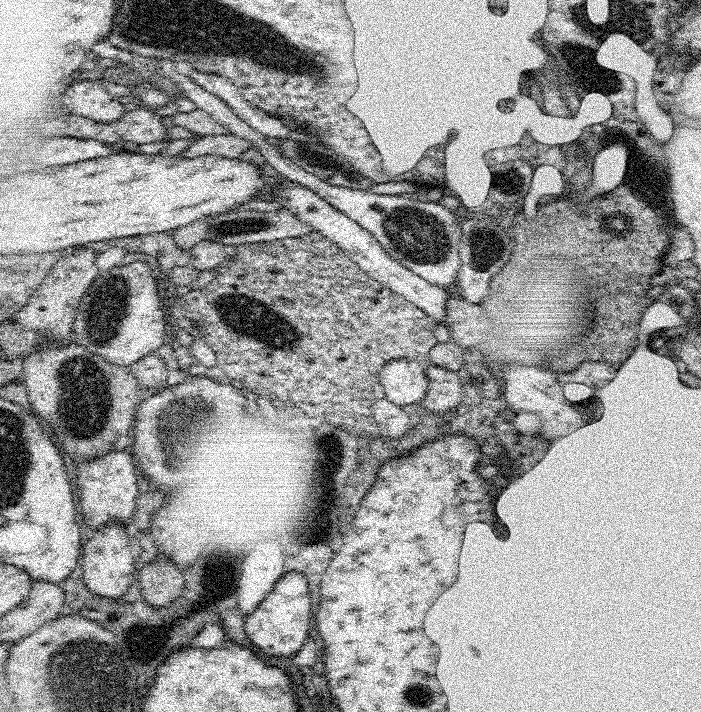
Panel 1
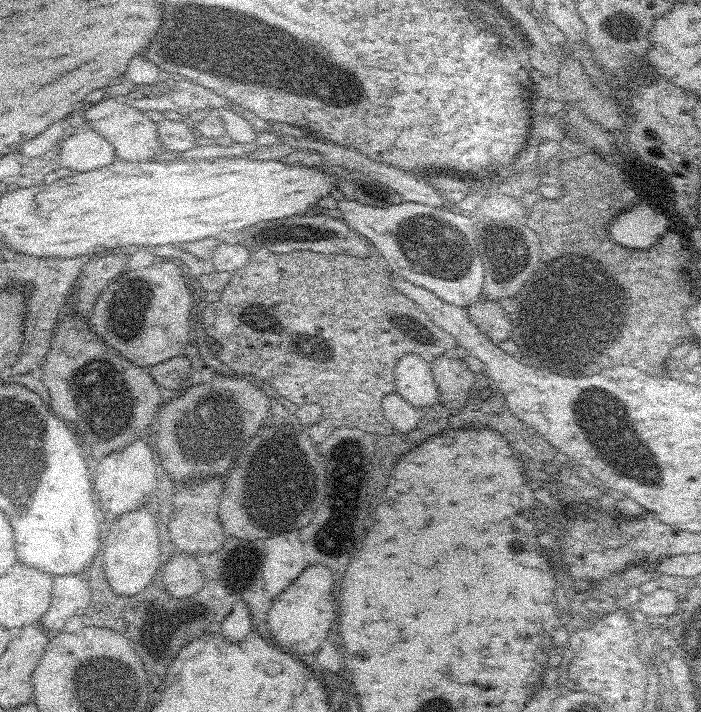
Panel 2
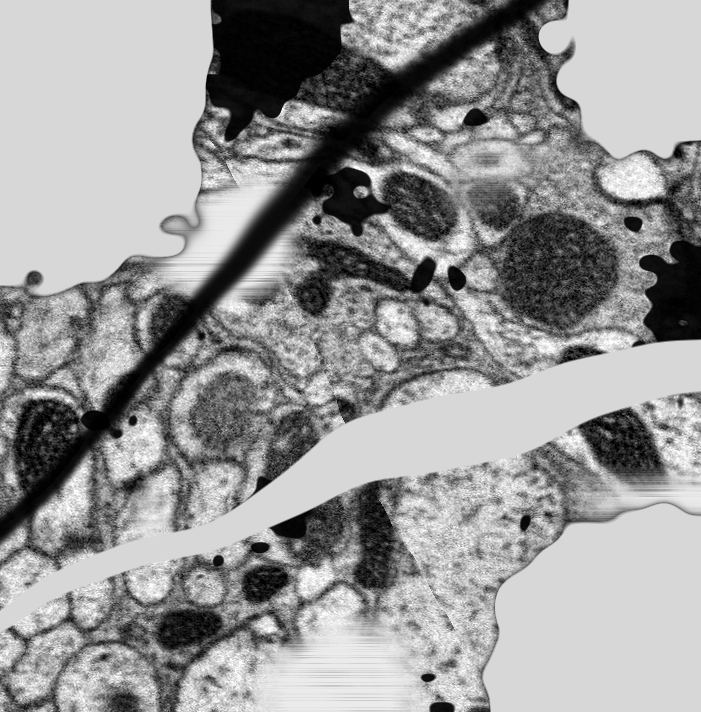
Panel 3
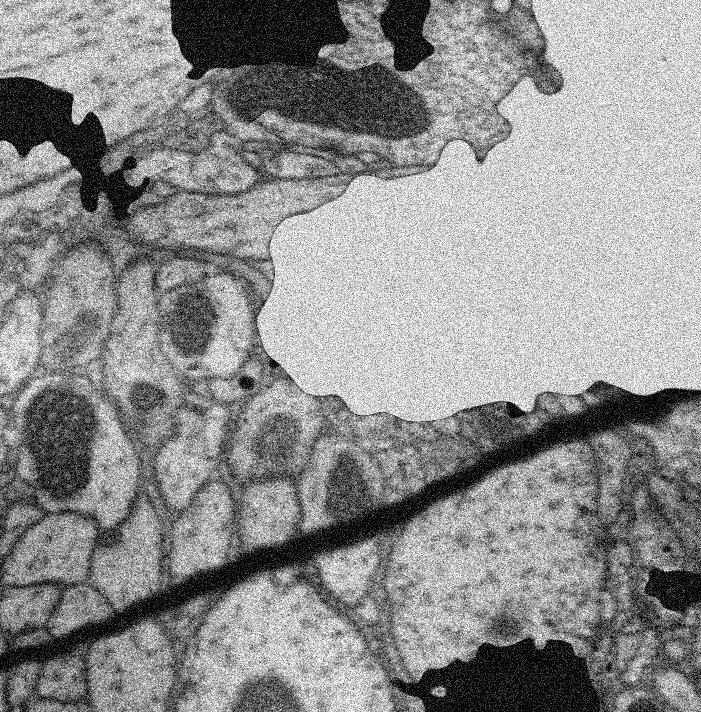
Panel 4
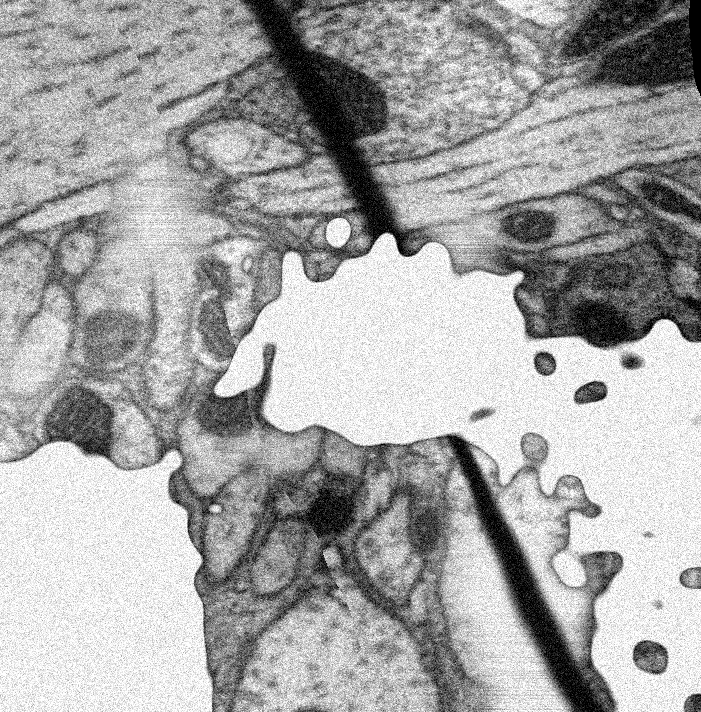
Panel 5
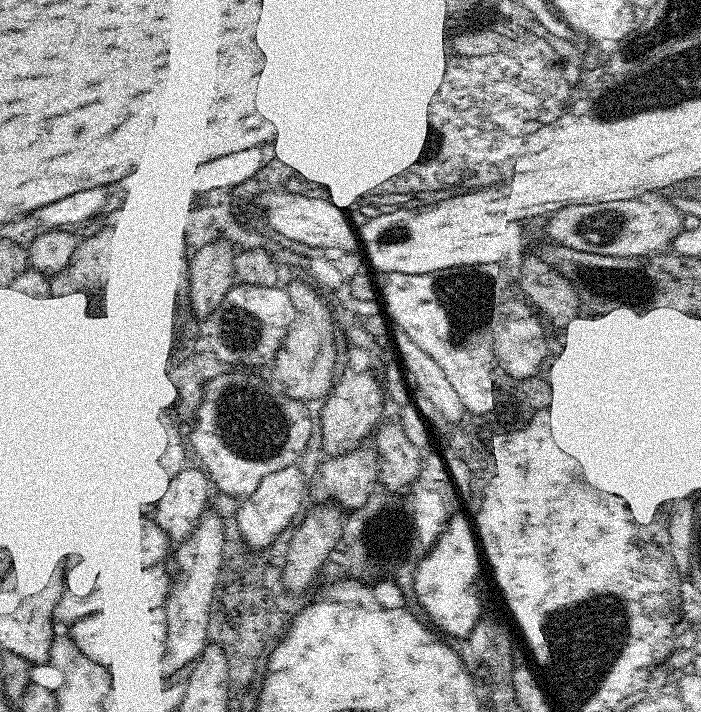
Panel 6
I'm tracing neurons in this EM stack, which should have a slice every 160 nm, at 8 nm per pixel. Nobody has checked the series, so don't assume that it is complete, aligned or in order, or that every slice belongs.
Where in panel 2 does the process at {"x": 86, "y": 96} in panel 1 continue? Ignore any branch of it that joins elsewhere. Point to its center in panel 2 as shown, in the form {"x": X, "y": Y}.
{"x": 132, "y": 133}

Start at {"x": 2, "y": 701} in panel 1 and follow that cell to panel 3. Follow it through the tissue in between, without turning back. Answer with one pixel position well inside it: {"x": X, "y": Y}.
{"x": 30, "y": 681}

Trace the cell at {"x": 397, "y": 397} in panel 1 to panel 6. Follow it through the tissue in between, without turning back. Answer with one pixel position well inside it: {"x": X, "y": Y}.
{"x": 457, "y": 315}

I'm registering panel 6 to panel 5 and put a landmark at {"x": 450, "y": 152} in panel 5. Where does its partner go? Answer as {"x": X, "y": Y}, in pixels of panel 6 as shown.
{"x": 492, "y": 183}

